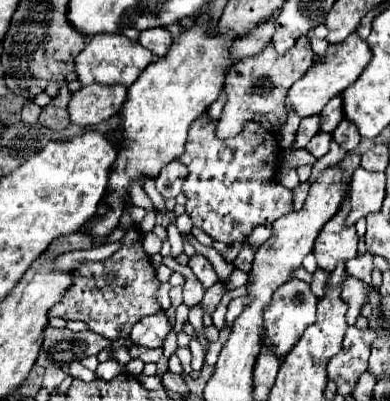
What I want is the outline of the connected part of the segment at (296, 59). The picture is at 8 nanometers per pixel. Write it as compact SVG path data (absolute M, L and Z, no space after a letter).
M305 35L285 55L279 55L273 49L273 43L269 41L261 53L235 61L225 77L227 103L225 103L225 109L223 109L219 123L217 123L217 135L221 139L237 135L243 129L241 125L245 121L249 121L255 113L273 113L281 119L281 125L283 125L287 119L287 113L283 107L287 91L313 65L313 59L315 59L315 53L311 49L309 37Z

